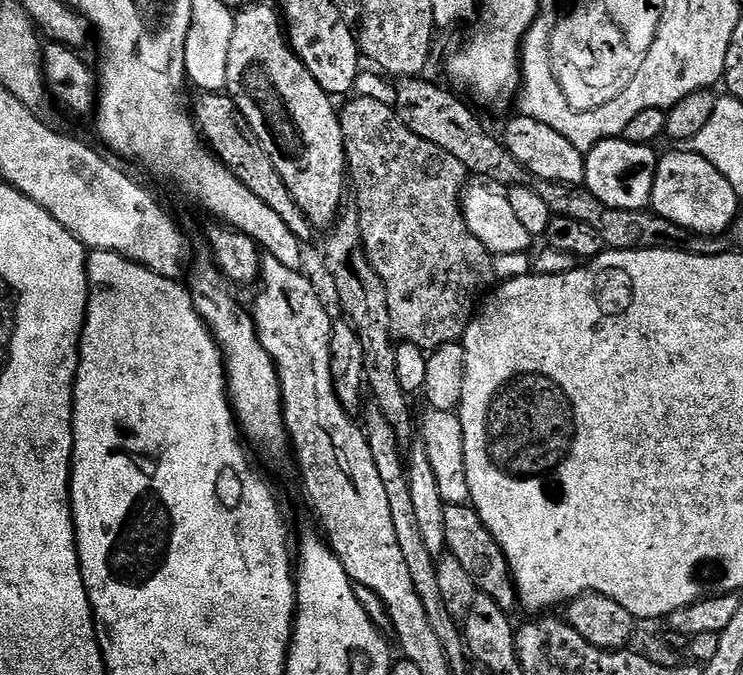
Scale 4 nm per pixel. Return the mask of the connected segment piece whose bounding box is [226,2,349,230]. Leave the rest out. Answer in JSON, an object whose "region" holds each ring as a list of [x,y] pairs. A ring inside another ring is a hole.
{"region":[[[253,2],[248,8],[241,8],[235,13],[234,34],[230,41],[229,65],[226,69],[226,78],[228,79],[226,92],[232,97],[232,100],[238,106],[238,110],[242,110],[242,114],[246,118],[246,122],[250,122],[250,126],[254,130],[254,134],[258,138],[258,142],[262,142],[262,146],[266,150],[266,154],[270,154],[270,162],[274,162],[274,166],[278,170],[278,174],[282,174],[282,182],[286,182],[286,188],[290,190],[290,194],[294,198],[294,202],[306,214],[308,221],[311,222],[313,229],[327,229],[329,225],[335,221],[338,213],[341,211],[344,200],[344,182],[346,186],[346,177],[348,171],[348,155],[344,152],[344,135],[342,134],[342,126],[340,125],[340,113],[333,97],[322,90],[322,86],[318,86],[318,82],[314,82],[314,74],[310,74],[310,70],[306,70],[306,66],[292,51],[291,43],[286,35],[285,25],[282,23],[282,16],[275,7],[271,8],[268,4],[260,4]]]}

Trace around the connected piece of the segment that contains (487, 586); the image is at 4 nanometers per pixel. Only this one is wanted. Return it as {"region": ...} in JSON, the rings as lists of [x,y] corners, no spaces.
{"region":[[[445,504],[446,510],[446,552],[447,555],[458,558],[458,562],[474,578],[474,586],[477,593],[482,596],[494,598],[502,610],[512,614],[517,611],[518,597],[516,584],[512,581],[512,571],[506,562],[506,554],[502,554],[502,546],[486,530],[486,522],[476,512],[476,509],[468,504]]]}

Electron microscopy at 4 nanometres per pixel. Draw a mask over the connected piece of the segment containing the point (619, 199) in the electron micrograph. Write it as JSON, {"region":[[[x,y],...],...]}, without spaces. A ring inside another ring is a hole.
{"region":[[[623,138],[600,140],[585,155],[586,178],[583,187],[606,206],[618,210],[645,210],[651,205],[658,152],[647,144],[626,142]]]}

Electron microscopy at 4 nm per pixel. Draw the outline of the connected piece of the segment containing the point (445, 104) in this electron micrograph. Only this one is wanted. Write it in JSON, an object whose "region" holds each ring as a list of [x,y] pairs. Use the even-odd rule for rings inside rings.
{"region":[[[406,76],[397,79],[394,84],[394,107],[398,118],[418,138],[426,138],[426,142],[434,142],[434,146],[446,150],[446,154],[458,158],[462,166],[467,168],[473,177],[489,176],[496,186],[520,186],[525,183],[524,168],[510,154],[510,150],[499,139],[488,133],[488,128],[472,113],[472,108],[464,100],[459,100],[452,92],[439,88],[436,84],[424,80],[420,76]]]}

